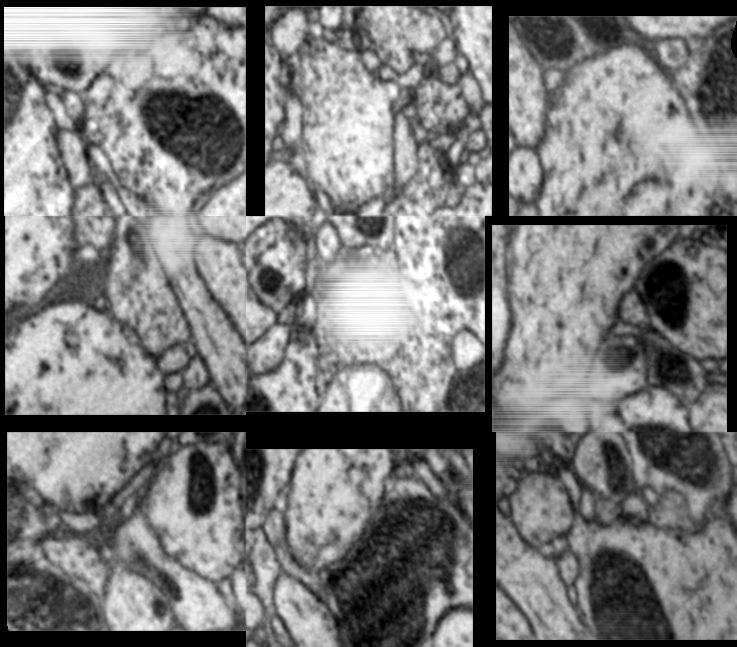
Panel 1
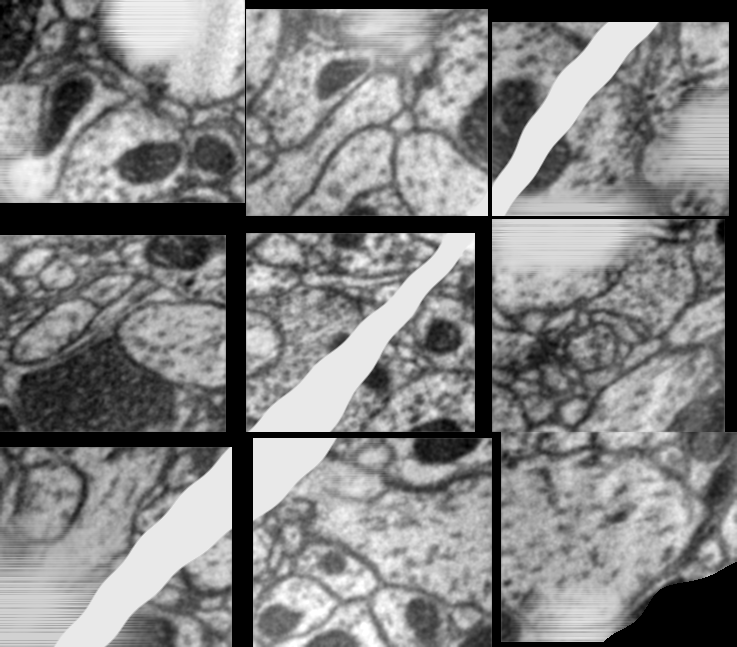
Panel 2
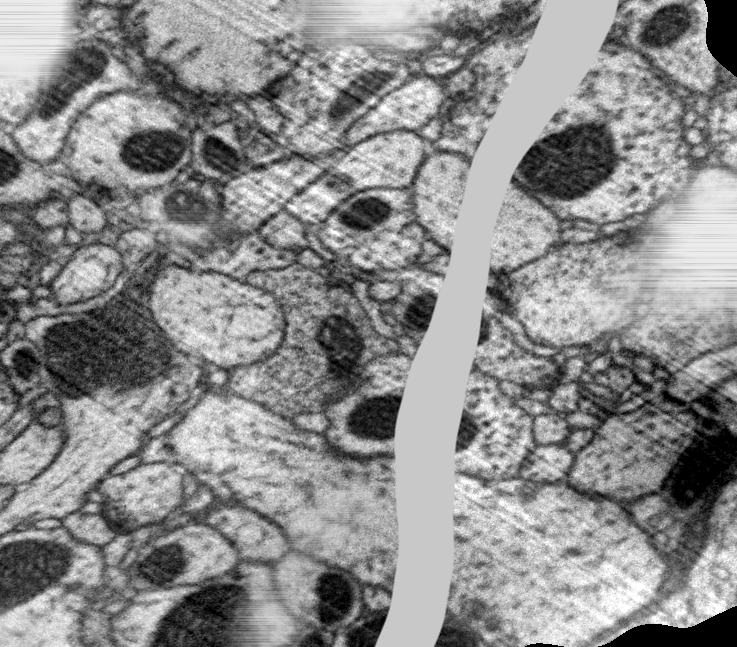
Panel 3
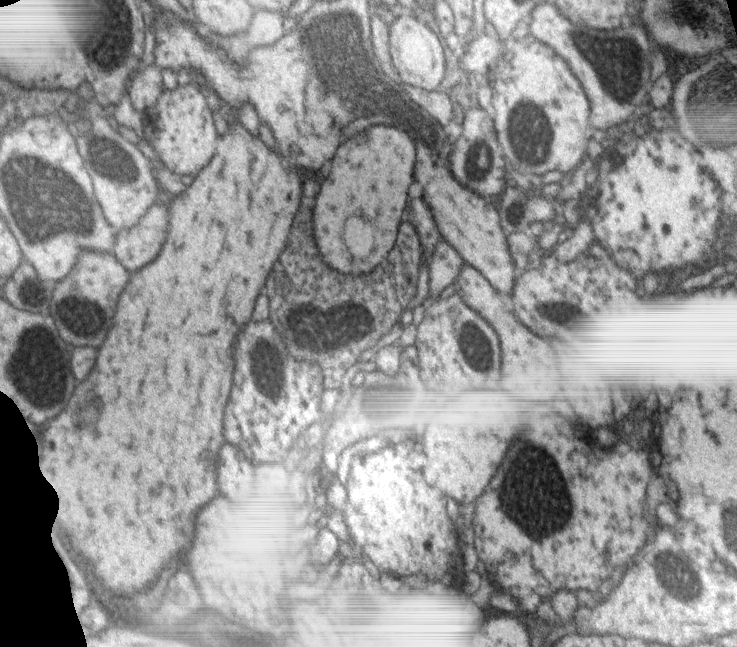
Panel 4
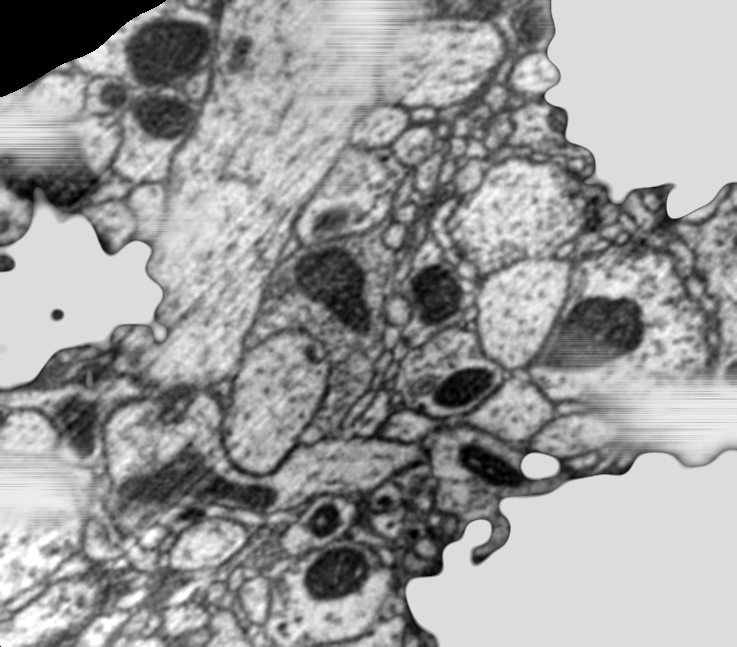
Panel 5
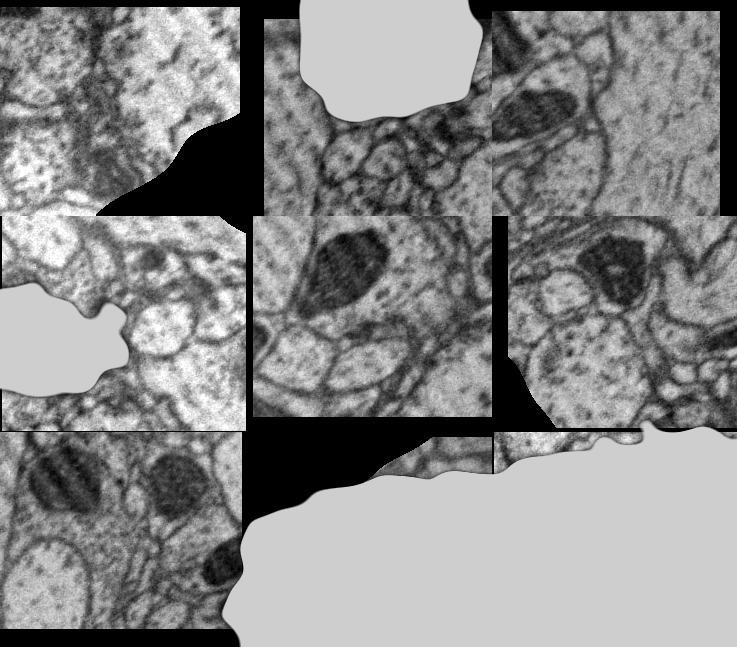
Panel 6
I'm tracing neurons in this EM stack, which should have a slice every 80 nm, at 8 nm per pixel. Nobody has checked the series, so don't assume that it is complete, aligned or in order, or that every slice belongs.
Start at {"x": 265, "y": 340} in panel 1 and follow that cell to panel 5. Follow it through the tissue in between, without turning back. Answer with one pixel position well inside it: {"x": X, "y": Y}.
{"x": 370, "y": 422}

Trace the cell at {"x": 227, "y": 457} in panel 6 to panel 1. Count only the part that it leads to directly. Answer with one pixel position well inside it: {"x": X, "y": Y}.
{"x": 271, "y": 214}

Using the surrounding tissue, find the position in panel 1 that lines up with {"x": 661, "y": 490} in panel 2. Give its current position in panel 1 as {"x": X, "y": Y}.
{"x": 599, "y": 95}

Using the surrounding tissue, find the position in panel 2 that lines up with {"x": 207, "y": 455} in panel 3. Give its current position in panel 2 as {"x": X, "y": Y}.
{"x": 286, "y": 508}

